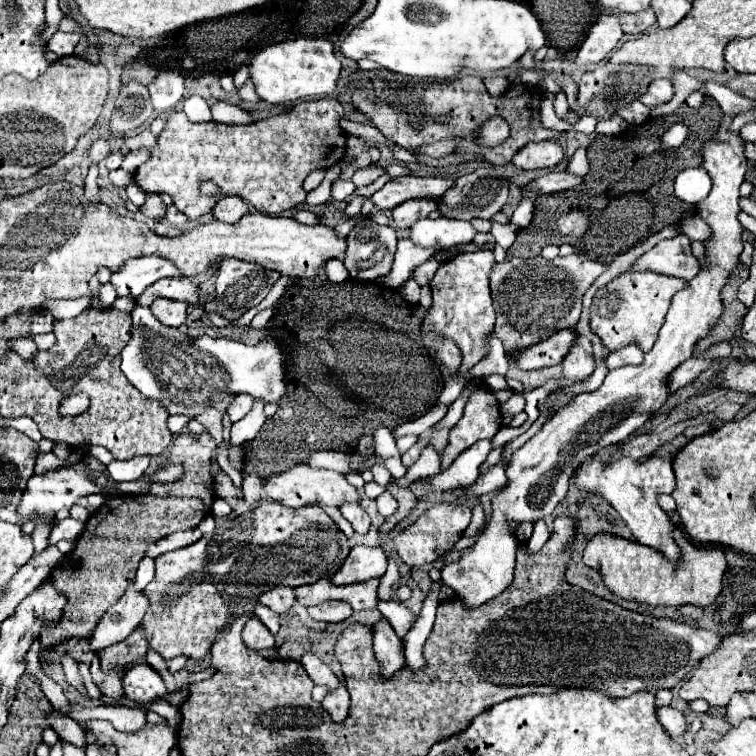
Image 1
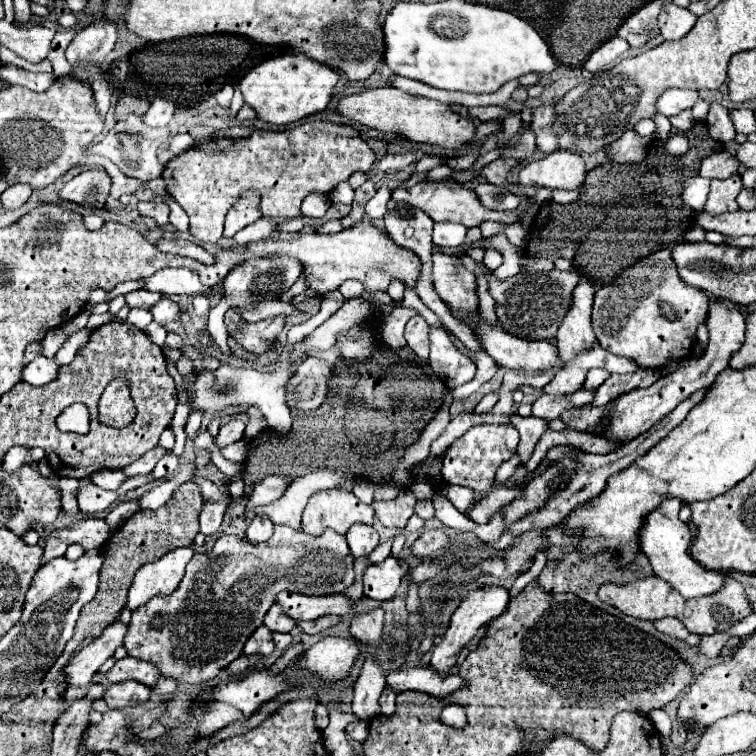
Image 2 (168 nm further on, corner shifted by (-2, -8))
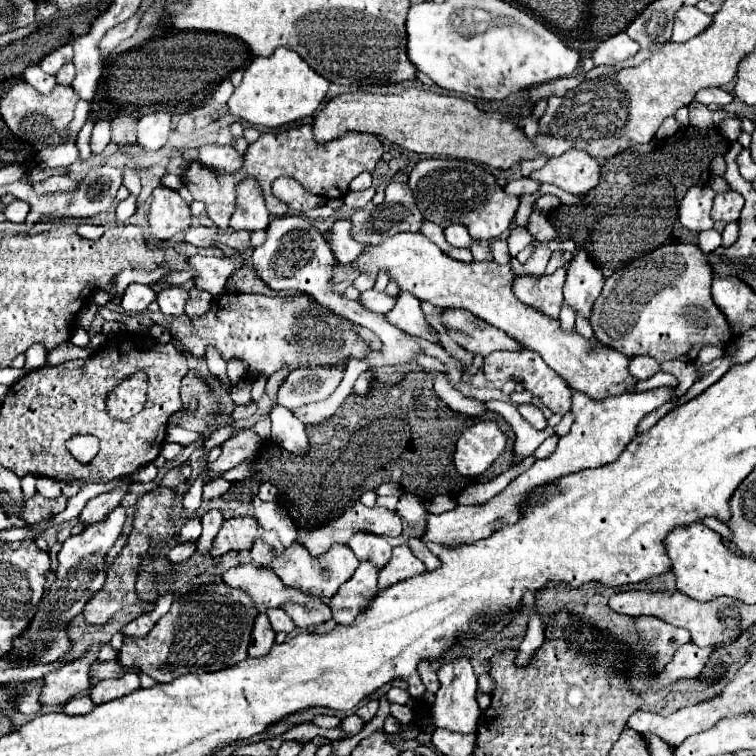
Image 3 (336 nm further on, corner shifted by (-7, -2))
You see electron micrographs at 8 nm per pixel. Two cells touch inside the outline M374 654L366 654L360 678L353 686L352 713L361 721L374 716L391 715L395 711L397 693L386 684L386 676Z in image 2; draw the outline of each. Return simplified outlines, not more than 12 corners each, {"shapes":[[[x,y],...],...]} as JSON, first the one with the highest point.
{"shapes":[[[366,654],[353,686],[352,713],[361,721],[381,715],[386,676]],[[386,684],[379,699],[381,715],[395,711],[397,693]]]}

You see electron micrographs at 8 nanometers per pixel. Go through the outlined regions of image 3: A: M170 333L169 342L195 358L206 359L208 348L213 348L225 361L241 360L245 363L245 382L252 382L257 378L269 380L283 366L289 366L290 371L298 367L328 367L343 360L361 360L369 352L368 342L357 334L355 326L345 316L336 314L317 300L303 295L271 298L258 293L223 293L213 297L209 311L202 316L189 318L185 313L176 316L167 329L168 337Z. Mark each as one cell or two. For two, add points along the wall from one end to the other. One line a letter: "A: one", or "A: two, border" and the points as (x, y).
A: one

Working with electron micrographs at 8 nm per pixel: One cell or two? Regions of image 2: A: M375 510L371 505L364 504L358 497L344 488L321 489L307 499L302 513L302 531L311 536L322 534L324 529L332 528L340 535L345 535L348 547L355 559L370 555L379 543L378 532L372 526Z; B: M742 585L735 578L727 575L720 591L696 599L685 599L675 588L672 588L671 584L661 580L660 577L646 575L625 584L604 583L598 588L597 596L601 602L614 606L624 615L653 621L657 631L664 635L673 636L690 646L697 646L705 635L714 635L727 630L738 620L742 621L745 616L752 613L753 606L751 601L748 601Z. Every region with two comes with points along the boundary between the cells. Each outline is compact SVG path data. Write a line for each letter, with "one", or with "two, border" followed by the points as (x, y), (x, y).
A: two, border (371, 525), (363, 522), (354, 523), (345, 532), (345, 535)
B: two, border (653, 621), (664, 616), (672, 616), (679, 619), (690, 631), (703, 636)

